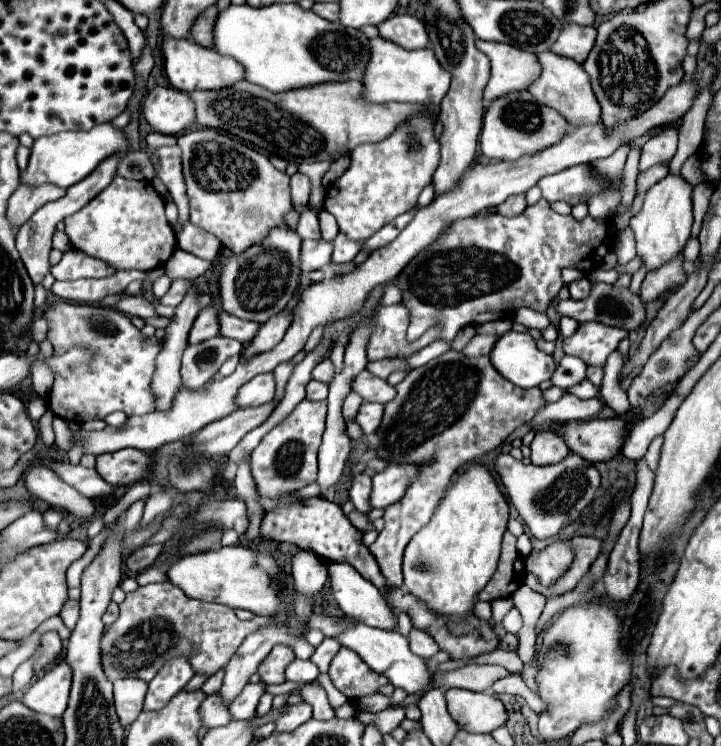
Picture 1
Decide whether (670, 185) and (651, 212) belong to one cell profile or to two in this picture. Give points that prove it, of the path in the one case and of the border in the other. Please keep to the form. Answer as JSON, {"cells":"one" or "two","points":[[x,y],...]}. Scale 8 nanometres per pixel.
{"cells":"one","points":[[661,199]]}

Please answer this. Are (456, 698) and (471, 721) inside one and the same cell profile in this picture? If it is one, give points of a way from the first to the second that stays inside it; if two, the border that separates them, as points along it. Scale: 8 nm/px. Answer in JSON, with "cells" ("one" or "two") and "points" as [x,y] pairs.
{"cells":"one","points":[[469,708]]}

